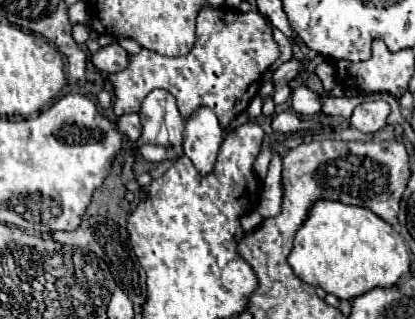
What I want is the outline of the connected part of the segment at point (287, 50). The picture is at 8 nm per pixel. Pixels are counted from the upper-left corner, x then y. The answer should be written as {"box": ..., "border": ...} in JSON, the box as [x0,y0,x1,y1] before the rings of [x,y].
{"box":[271,28,293,70],"border":[[[277,28],[273,30],[273,38],[279,42],[279,48],[281,48],[281,56],[279,56],[279,60],[271,66],[271,70],[275,70],[275,68],[279,68],[283,62],[287,62],[287,60],[291,60],[293,58],[293,46],[291,46],[291,40],[283,34],[283,32],[279,32]]]}

